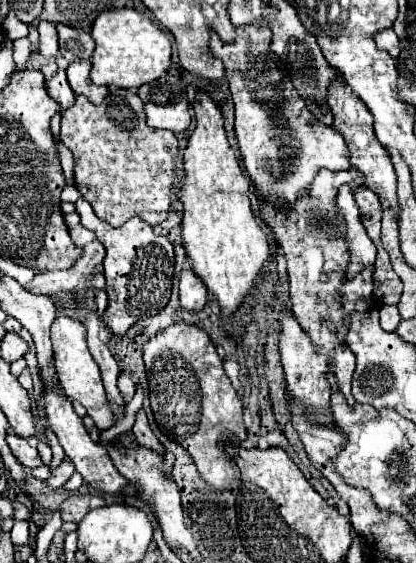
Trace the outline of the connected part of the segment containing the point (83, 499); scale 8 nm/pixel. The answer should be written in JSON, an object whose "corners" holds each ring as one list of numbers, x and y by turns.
{"corners":[[71,495,61,503,61,517,63,521,79,523,91,511,91,495]]}

